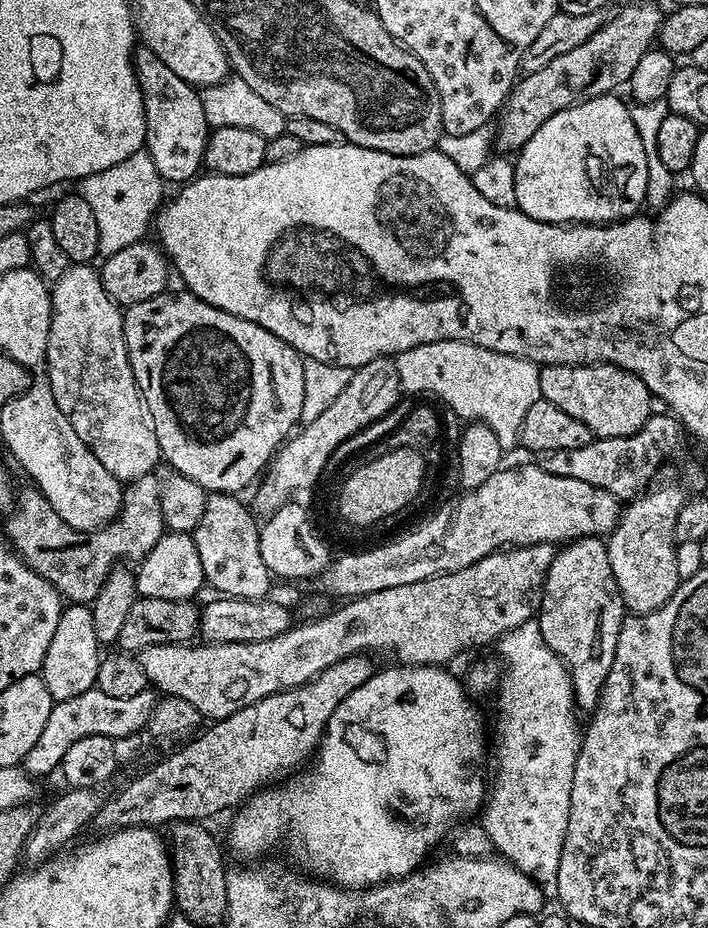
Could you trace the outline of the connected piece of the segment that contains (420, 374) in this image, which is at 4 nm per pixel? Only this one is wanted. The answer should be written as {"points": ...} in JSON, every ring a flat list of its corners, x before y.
{"points":[[439,340,414,346,401,352,395,361,400,387,405,393,429,392,452,408,454,415,461,416,461,421,490,426,494,438,505,450,517,447,530,406,542,398,536,361,498,354,465,340]]}

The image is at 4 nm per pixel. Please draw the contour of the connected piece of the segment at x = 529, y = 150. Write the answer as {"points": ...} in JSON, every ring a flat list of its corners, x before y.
{"points":[[616,94,595,96,593,100,584,100,581,104,572,104,566,110,554,114,554,118,542,122,542,126,538,126,534,138,530,138,530,142,526,142,526,146,520,149,514,160,516,168,514,174,515,207,519,211,525,212,530,218,534,218,538,222,567,226,569,224,619,224,621,220,635,216,643,209,640,207,644,204,644,195,648,192,648,179,650,179,646,150,642,146,642,138,638,138,638,130,634,130,631,107,627,103,624,105,618,97,619,95]]}

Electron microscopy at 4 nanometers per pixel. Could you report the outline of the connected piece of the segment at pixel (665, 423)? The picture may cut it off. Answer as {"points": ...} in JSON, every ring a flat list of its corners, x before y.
{"points":[[671,414,649,416,648,421,642,426,642,430,629,436,594,438,586,446,578,446,578,450,549,452,543,457,542,467,558,478,578,478,578,482,590,482,590,486,598,486,598,490,606,490,610,494,614,494,617,500,627,502,636,499,641,492,645,491,653,483,652,475,679,450,680,432,682,433,682,428,675,416]]}

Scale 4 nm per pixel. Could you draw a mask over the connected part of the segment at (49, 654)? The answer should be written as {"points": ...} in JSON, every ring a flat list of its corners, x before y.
{"points":[[69,603,58,618,54,639,50,641,50,650,46,650,42,669,46,690,50,690,53,701,77,697,78,694,95,688,101,659,102,646,94,634,91,607,86,604]]}

